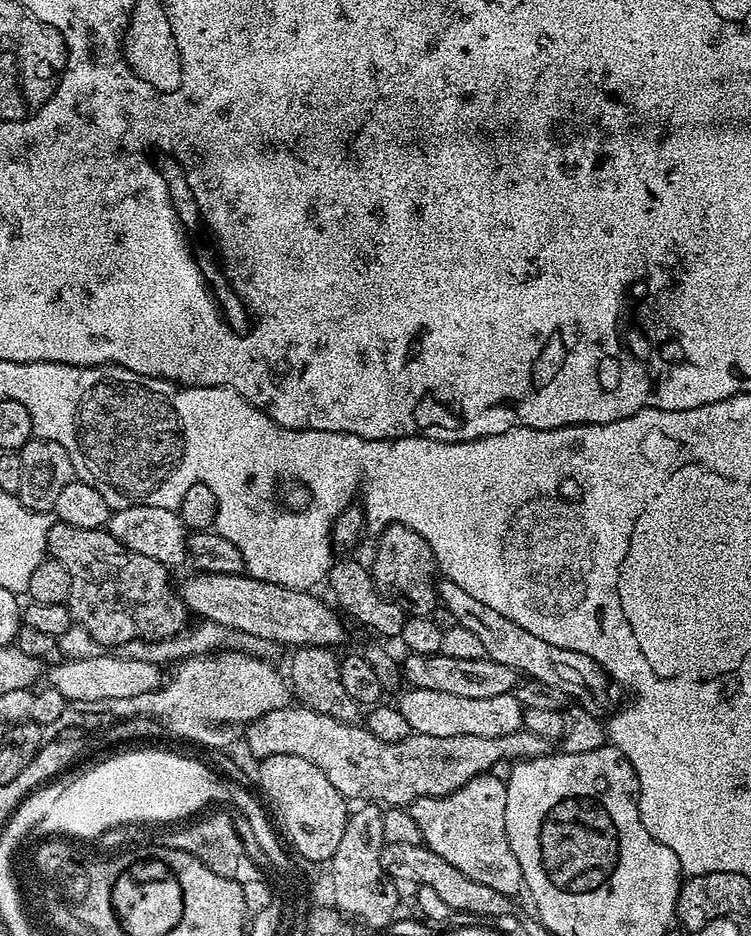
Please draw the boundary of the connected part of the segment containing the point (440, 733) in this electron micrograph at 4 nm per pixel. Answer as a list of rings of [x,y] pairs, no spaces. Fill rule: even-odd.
[[[409,687],[398,696],[398,707],[406,722],[410,722],[413,733],[417,736],[430,734],[434,738],[454,738],[462,734],[478,734],[478,738],[502,738],[514,734],[524,727],[523,714],[525,707],[512,692],[498,694],[498,698],[458,698],[455,694],[442,694],[442,690],[422,690]]]

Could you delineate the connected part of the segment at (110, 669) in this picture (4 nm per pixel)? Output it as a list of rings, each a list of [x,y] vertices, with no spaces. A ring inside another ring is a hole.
[[[101,654],[92,658],[62,660],[46,672],[47,683],[59,690],[72,704],[118,702],[122,698],[135,698],[139,694],[159,691],[164,674],[159,665],[129,658],[123,654]]]

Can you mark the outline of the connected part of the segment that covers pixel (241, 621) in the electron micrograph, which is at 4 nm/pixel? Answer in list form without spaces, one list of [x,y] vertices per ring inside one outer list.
[[[196,572],[184,585],[179,585],[178,591],[193,617],[269,639],[279,646],[289,644],[292,650],[306,646],[336,650],[344,640],[341,613],[331,603],[323,604],[318,597],[311,596],[308,590],[287,588],[247,574]]]

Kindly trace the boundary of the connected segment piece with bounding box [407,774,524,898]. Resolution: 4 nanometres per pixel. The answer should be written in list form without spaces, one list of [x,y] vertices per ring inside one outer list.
[[[496,774],[476,776],[470,782],[466,782],[458,790],[454,790],[445,796],[427,796],[418,798],[412,804],[407,805],[408,812],[418,822],[418,830],[422,830],[422,843],[424,847],[434,850],[438,858],[442,858],[466,874],[474,882],[480,882],[482,886],[488,886],[490,890],[498,890],[505,898],[515,897],[516,891],[521,891],[524,879],[522,870],[518,866],[518,858],[514,858],[514,852],[510,850],[510,842],[506,838],[506,790],[507,783],[500,780]]]

